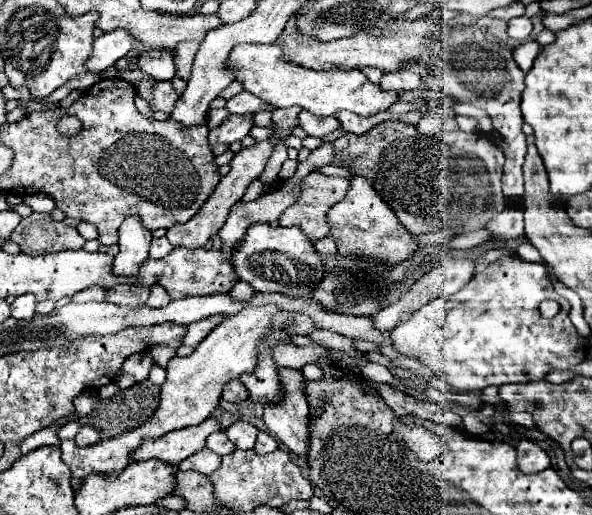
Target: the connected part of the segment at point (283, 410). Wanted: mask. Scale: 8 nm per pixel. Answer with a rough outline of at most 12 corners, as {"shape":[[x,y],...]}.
{"shape":[[280,368],[284,404],[262,418],[298,458],[306,458],[310,412],[300,370]]}

